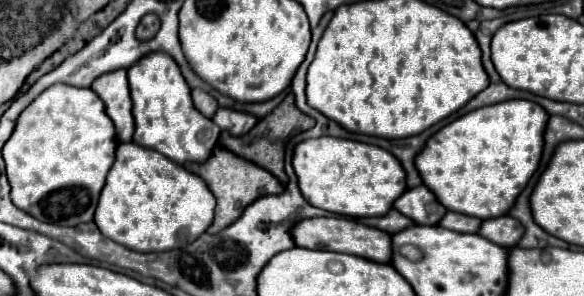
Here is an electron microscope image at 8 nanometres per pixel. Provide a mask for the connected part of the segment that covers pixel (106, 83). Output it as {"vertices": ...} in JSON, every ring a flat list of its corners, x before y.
{"vertices":[[117,69,113,73,99,75,91,89,103,99,107,107,107,115,113,117,117,129,117,141,127,143,133,137,135,121,131,115,131,97,129,97,129,83,125,69]]}

